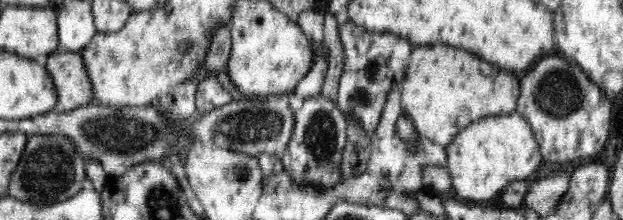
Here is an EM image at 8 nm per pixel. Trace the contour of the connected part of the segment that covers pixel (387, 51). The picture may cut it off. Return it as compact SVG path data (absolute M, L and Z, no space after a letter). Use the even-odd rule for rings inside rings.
M338 16L338 33L344 47L344 64L339 81L337 108L346 122L357 118L361 130L372 138L374 130L378 128L388 92L392 92L394 88L400 88L402 79L406 76L414 46L408 39L398 34L388 31L372 33L365 30L346 16Z

